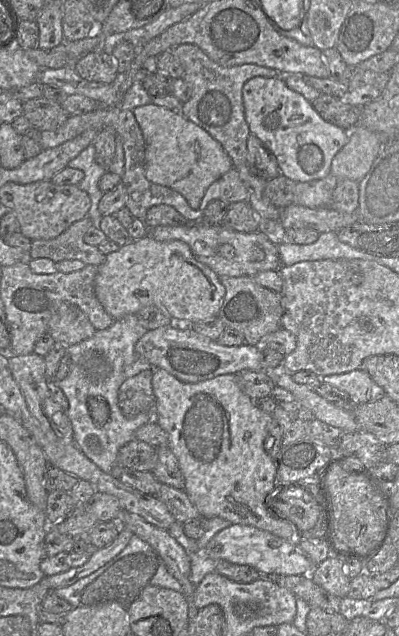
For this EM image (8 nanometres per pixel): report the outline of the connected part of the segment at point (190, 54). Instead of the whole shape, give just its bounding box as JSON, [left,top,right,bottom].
[170,44,284,168]

